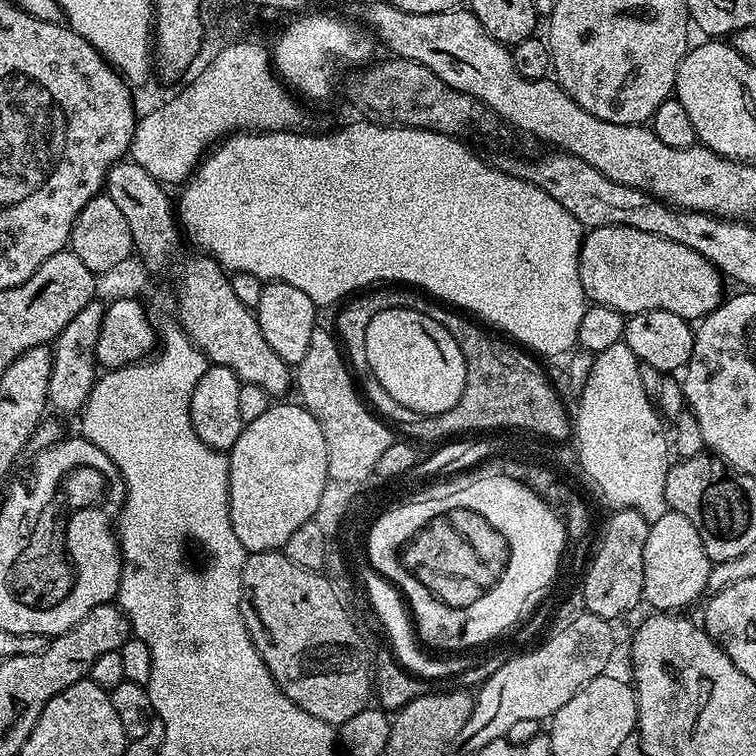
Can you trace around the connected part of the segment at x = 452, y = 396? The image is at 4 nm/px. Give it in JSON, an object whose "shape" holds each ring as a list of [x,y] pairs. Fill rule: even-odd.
{"shape":[[[394,308],[374,314],[366,328],[366,358],[374,378],[382,384],[382,390],[421,417],[437,416],[460,403],[466,386],[466,362],[462,350],[458,350],[458,342],[454,342],[444,324],[434,322],[434,318],[417,309]]]}

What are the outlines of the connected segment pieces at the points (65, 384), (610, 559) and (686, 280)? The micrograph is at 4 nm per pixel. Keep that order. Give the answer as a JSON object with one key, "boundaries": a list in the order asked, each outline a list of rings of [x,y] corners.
{"boundaries":[[[[93,298],[89,304],[82,306],[70,322],[66,322],[64,329],[56,335],[52,349],[52,369],[50,370],[50,390],[48,402],[51,411],[79,413],[83,409],[88,396],[92,393],[92,386],[98,379],[98,365],[96,363],[96,346],[98,344],[98,330],[102,330],[105,301]]],[[[621,508],[611,513],[608,525],[604,528],[604,537],[592,556],[592,565],[584,576],[582,591],[587,611],[598,618],[616,622],[637,603],[641,603],[642,590],[642,550],[646,548],[649,521],[642,518],[632,508]]],[[[630,226],[591,229],[580,242],[578,274],[584,295],[592,304],[610,306],[625,317],[646,310],[666,310],[696,322],[709,316],[726,296],[721,272],[702,254]]]]}

